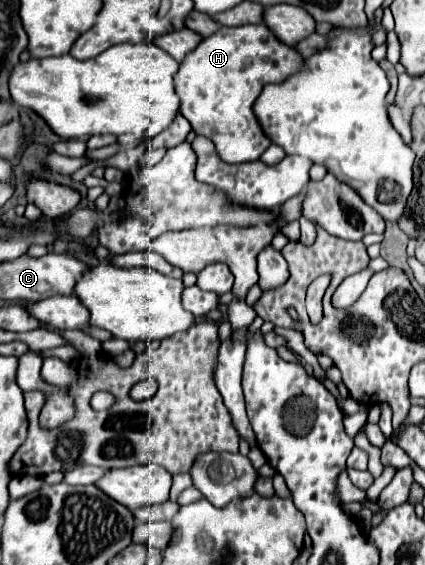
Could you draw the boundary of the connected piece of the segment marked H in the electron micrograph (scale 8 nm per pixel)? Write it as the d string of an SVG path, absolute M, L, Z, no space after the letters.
M245 24L237 28L219 28L213 36L203 38L195 50L191 50L179 64L179 70L175 72L173 84L175 92L179 94L181 106L179 112L191 122L193 130L201 136L209 136L213 140L221 160L229 164L259 160L259 156L269 146L269 138L263 136L261 126L257 124L257 118L253 116L253 102L255 96L261 94L261 88L265 84L281 82L287 76L291 76L295 70L299 70L303 64L303 58L295 48L277 42L277 38L265 28L265 24Z

